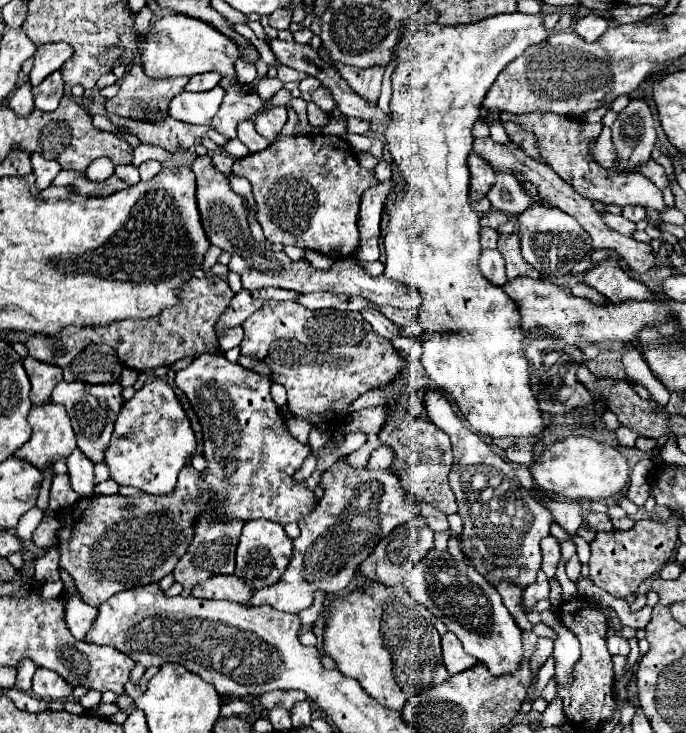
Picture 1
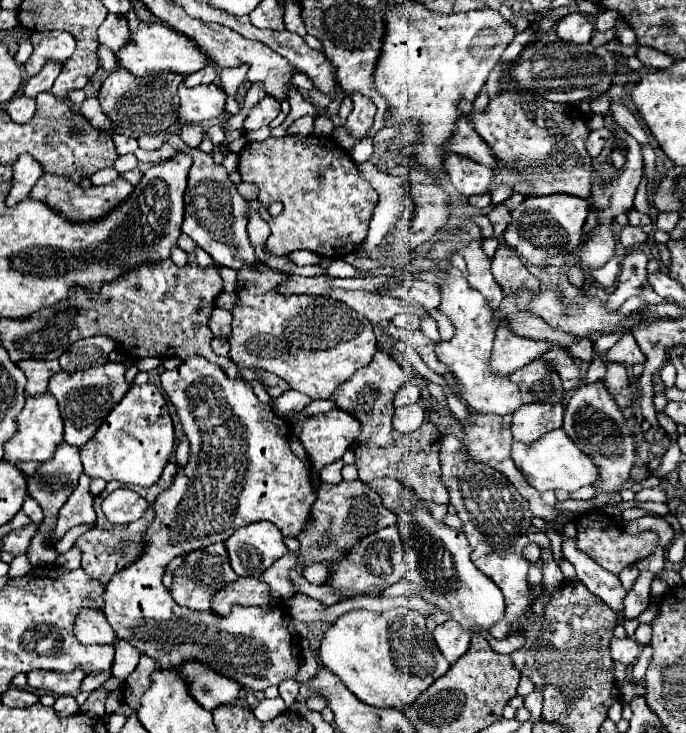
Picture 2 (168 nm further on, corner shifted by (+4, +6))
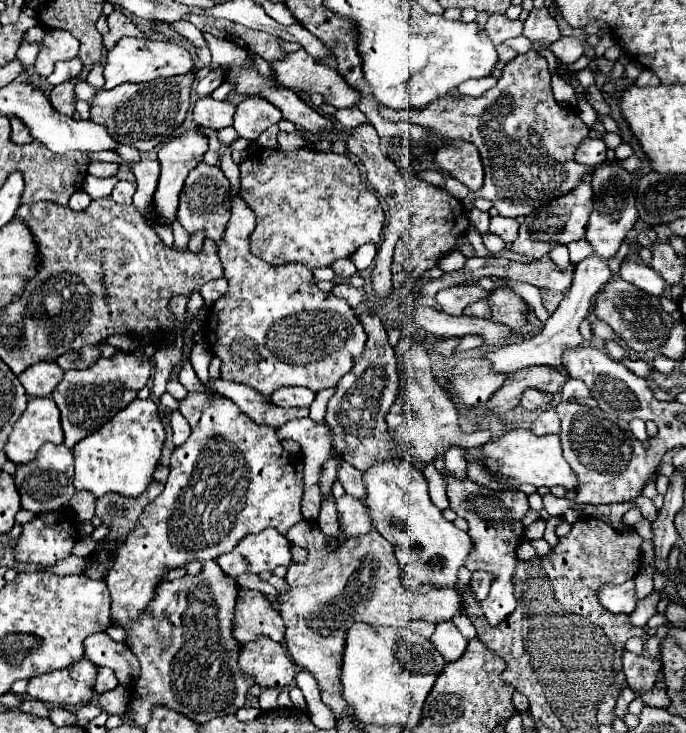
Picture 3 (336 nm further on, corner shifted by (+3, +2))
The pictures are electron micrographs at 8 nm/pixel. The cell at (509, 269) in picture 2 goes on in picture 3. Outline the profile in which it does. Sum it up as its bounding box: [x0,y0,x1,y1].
[490,286,532,330]

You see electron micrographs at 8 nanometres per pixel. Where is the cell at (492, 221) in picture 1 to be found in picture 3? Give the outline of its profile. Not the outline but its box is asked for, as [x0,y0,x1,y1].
[490,216,518,246]

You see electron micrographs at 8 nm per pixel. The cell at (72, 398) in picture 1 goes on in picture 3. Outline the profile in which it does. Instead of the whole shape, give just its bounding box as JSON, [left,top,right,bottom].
[52,352,150,448]

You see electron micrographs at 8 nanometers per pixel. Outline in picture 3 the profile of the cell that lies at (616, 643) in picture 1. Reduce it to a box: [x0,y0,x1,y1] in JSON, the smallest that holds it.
[622,650,662,690]

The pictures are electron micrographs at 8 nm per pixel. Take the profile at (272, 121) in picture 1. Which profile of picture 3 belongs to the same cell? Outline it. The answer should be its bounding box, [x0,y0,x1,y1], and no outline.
[234,96,282,140]

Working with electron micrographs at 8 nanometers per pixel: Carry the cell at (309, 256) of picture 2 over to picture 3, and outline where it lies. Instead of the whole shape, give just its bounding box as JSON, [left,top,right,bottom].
[206,194,366,396]

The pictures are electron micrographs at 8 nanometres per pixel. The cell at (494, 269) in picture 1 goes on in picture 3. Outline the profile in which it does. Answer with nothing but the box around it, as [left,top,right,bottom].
[464,298,492,318]

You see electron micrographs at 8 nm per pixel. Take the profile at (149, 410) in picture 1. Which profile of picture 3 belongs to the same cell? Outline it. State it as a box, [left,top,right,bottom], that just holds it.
[72,398,166,498]

